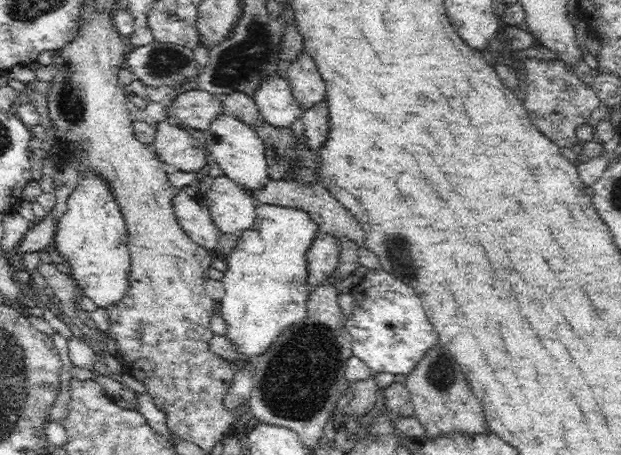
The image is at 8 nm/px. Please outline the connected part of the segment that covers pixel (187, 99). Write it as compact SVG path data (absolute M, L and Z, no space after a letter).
M196 89L179 94L168 107L171 122L185 127L192 127L209 134L211 120L223 113L223 102L203 89Z

